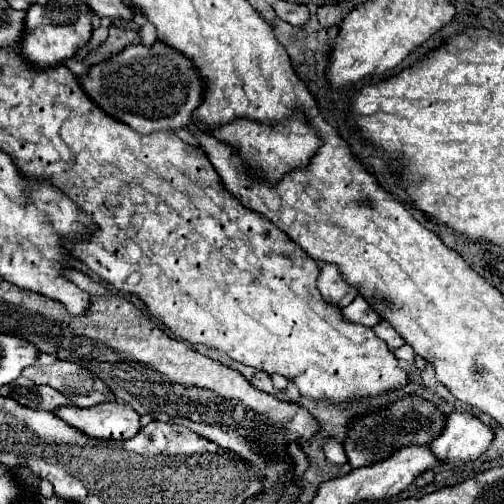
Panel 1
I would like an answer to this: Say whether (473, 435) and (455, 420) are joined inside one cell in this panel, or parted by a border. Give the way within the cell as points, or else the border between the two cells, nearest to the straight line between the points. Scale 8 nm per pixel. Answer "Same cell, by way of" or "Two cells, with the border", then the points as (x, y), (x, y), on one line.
Same cell, by way of (465, 427)

